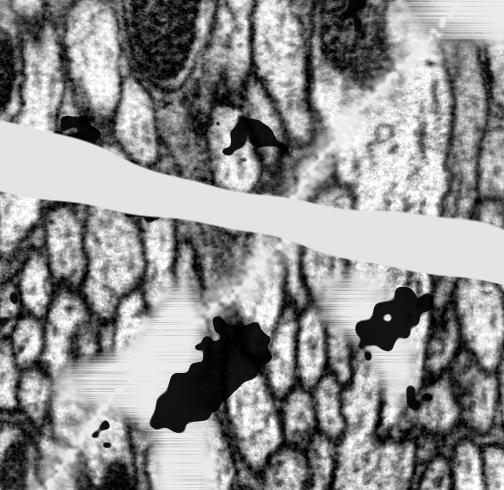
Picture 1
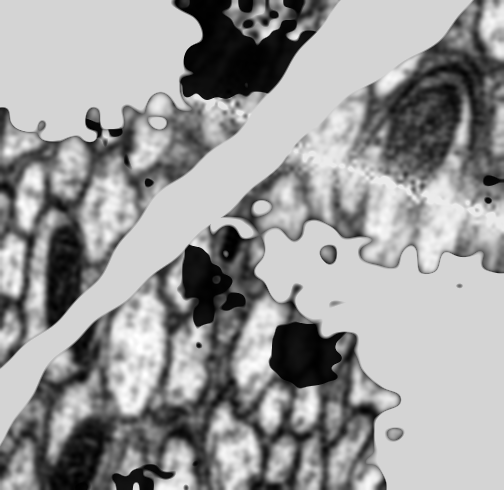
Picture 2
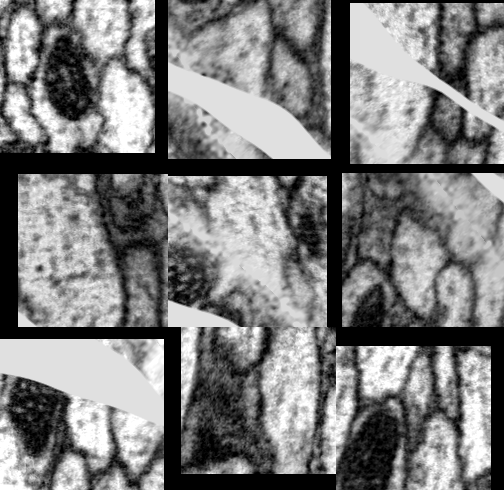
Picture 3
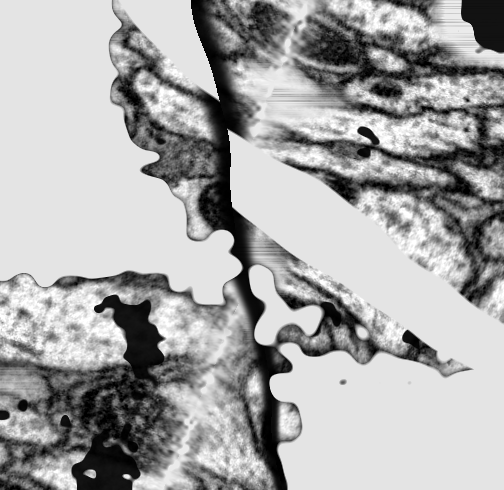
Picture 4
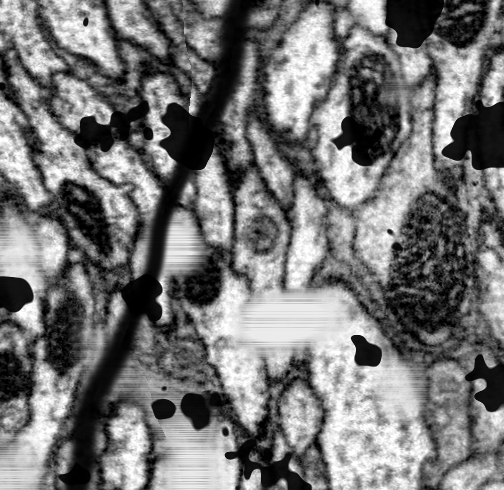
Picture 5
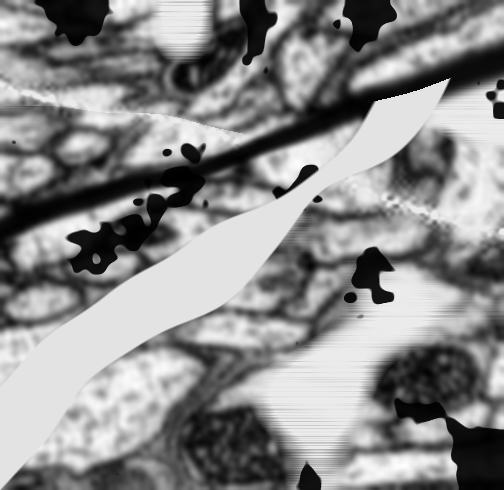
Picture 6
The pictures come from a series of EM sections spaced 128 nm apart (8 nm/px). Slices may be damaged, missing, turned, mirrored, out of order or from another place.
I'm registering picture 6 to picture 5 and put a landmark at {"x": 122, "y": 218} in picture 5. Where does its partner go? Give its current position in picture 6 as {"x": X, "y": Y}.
{"x": 239, "y": 79}

